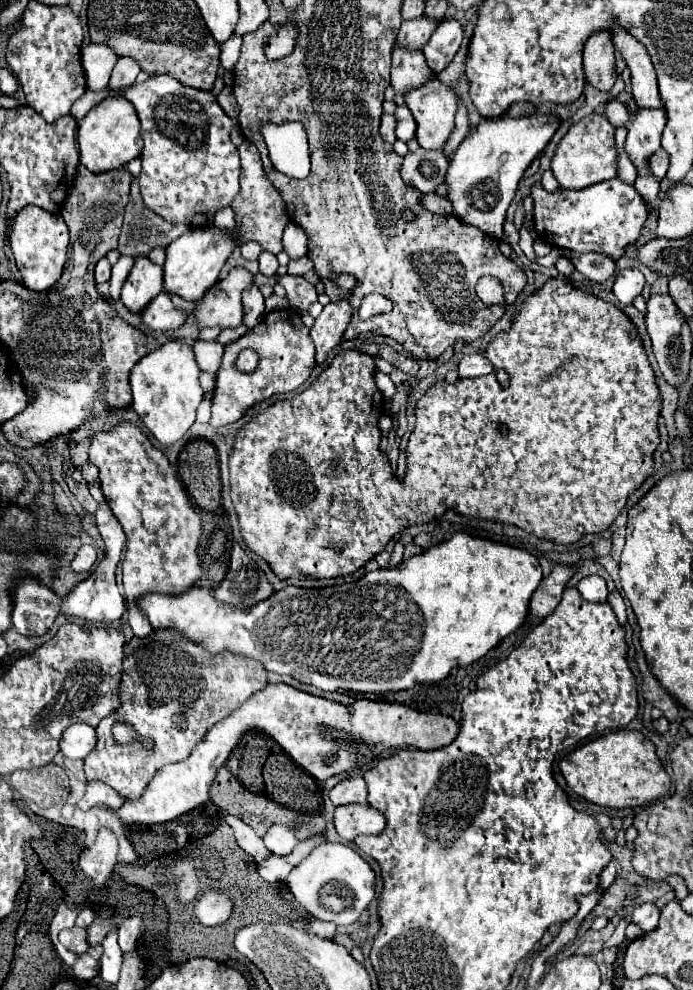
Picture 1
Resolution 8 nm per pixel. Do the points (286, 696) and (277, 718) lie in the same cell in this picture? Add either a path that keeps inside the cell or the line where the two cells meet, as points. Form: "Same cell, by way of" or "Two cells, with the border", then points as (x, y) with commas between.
Same cell, by way of (279, 706)

